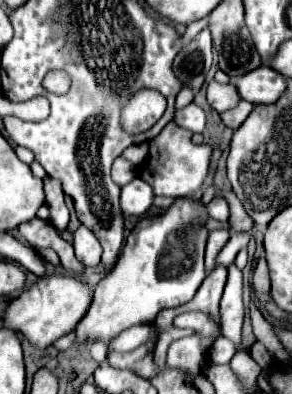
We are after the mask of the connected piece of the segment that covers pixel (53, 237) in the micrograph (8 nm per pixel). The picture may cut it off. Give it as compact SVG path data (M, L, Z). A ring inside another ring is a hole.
M33 218L29 222L23 222L19 226L19 234L29 242L31 248L39 250L39 248L53 248L65 270L71 272L81 272L83 264L77 262L75 254L73 254L73 246L61 238L61 234L55 230L55 226L51 222L45 222L41 218Z

